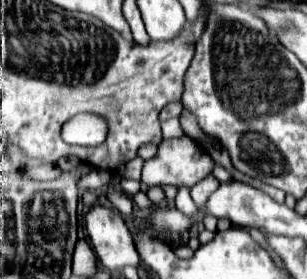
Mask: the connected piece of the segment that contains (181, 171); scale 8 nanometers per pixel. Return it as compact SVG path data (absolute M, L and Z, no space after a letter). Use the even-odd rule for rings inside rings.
M167 140L159 144L157 156L145 162L141 180L147 186L173 184L191 188L197 180L211 174L211 168L211 156L203 152L195 140Z

